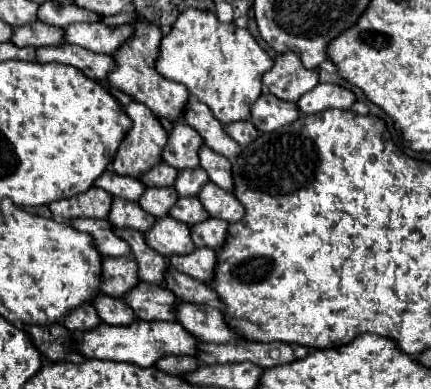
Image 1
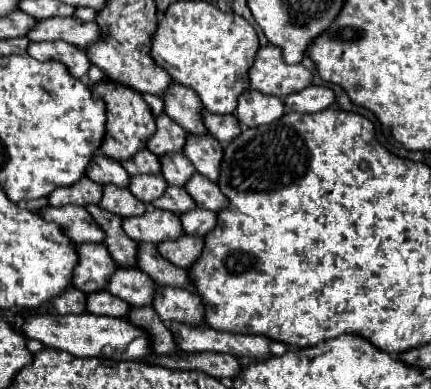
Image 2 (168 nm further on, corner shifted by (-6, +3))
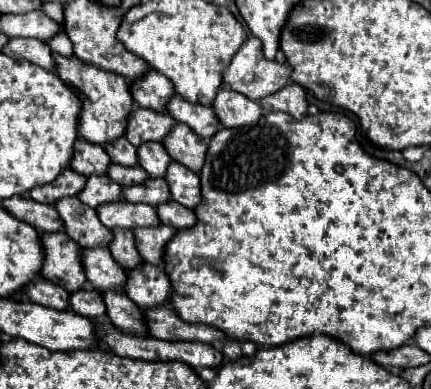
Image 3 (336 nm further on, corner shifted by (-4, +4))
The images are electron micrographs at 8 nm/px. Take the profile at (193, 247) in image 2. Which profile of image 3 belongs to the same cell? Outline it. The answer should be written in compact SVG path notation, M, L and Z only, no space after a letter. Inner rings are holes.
M161 225L157 229L133 229L133 233L135 233L137 249L139 249L143 261L147 261L155 267L165 267L165 261L163 261L165 247L175 237L177 229L169 227L169 225Z

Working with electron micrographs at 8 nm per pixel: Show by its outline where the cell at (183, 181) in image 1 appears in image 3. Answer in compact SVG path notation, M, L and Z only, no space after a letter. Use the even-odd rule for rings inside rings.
M143 143L139 149L139 165L149 173L149 177L163 177L169 163L173 161L165 151L163 143Z

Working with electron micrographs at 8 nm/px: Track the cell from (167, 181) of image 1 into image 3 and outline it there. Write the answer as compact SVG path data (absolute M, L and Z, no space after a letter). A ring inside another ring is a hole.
M117 139L117 143L111 143L109 147L105 147L105 151L109 153L113 163L119 163L125 167L133 167L139 163L137 147L133 147L127 139Z

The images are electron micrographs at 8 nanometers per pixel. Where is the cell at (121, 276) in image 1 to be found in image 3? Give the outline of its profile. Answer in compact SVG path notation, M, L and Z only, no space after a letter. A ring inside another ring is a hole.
M67 233L43 235L45 239L45 279L65 287L69 293L79 291L87 285L83 267L83 247L69 239Z

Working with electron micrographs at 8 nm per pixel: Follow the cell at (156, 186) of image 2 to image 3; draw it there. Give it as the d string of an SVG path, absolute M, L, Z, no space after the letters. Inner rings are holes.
M111 163L107 175L109 175L115 183L119 183L121 187L129 187L129 185L133 185L133 183L141 183L141 181L147 181L147 179L149 179L149 175L147 175L139 165L137 165L137 167L121 167L121 165Z

